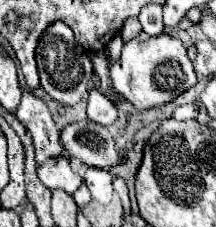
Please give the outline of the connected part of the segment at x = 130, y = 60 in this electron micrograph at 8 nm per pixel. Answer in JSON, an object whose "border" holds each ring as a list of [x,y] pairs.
{"border":[[[139,32],[135,38],[125,42],[119,60],[115,60],[109,68],[109,76],[111,76],[113,88],[125,100],[129,100],[137,110],[163,106],[169,100],[177,98],[181,92],[197,84],[193,62],[189,60],[185,46],[181,44],[179,38],[167,36],[167,34],[149,36],[145,32]]]}

